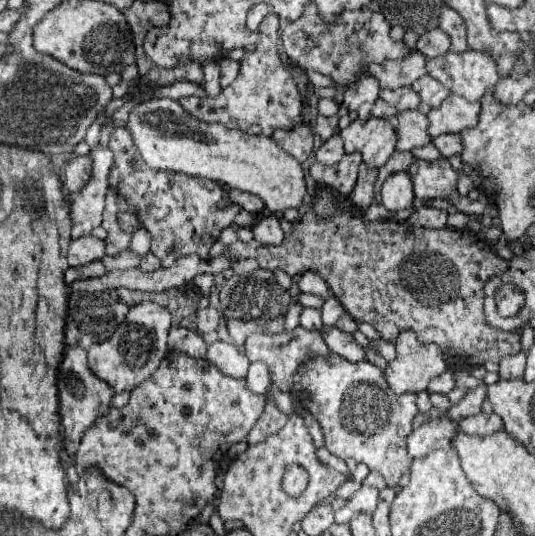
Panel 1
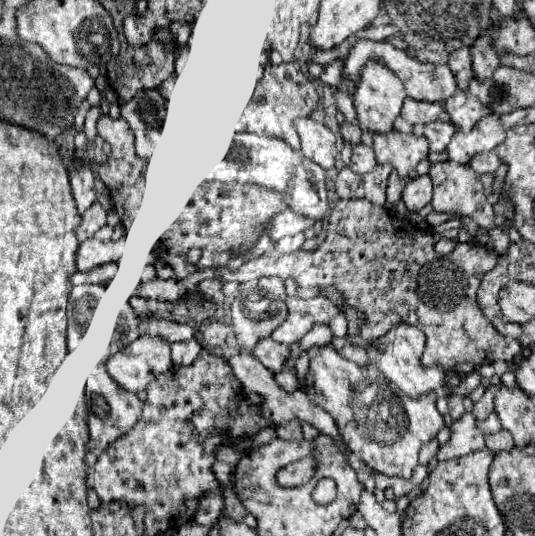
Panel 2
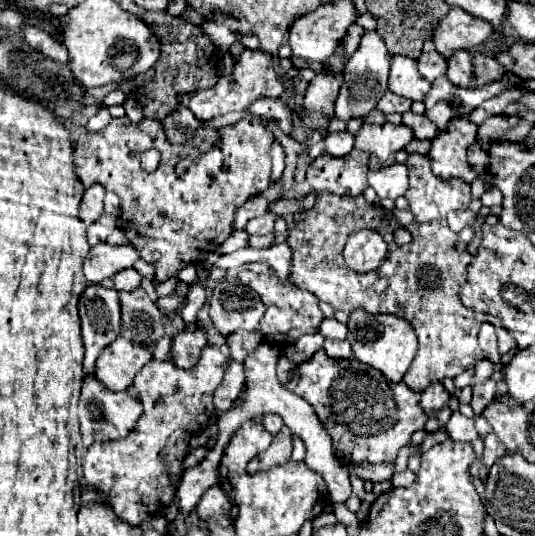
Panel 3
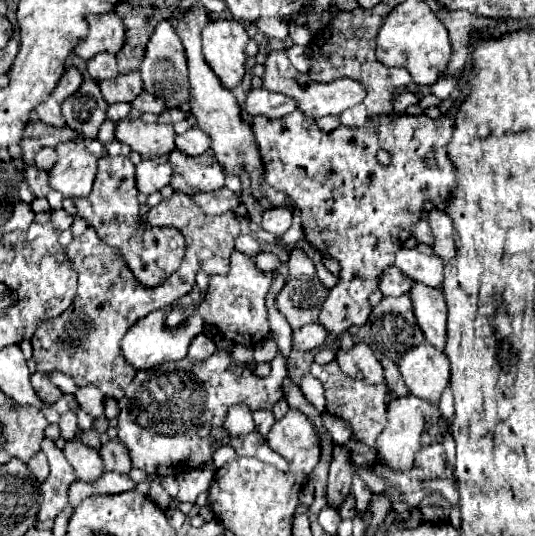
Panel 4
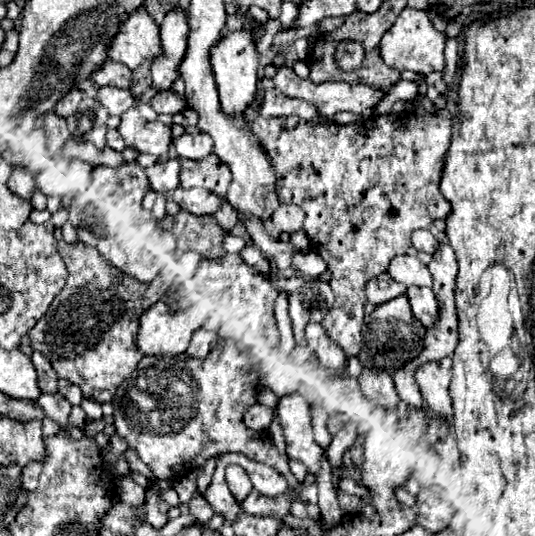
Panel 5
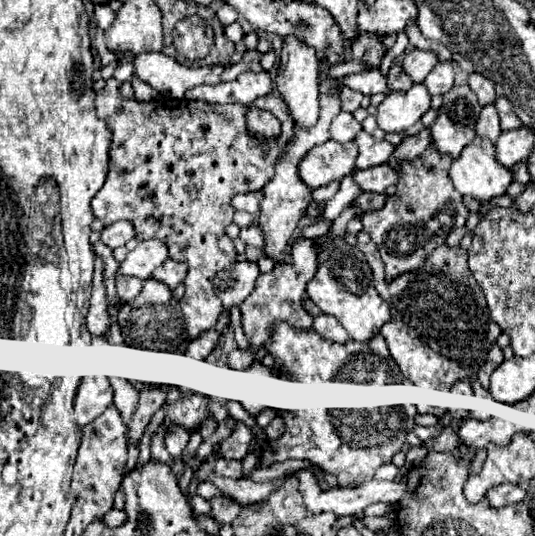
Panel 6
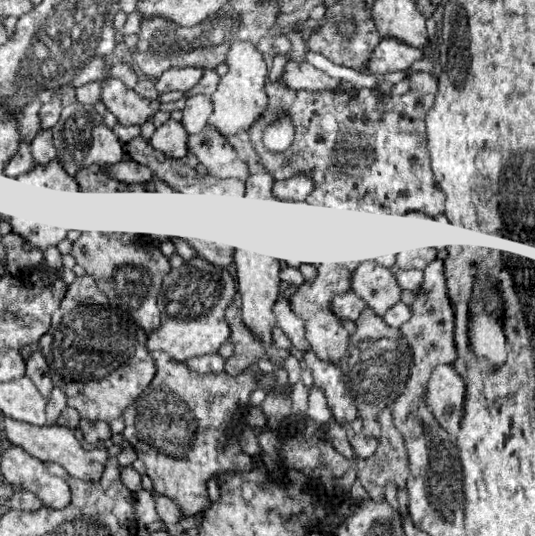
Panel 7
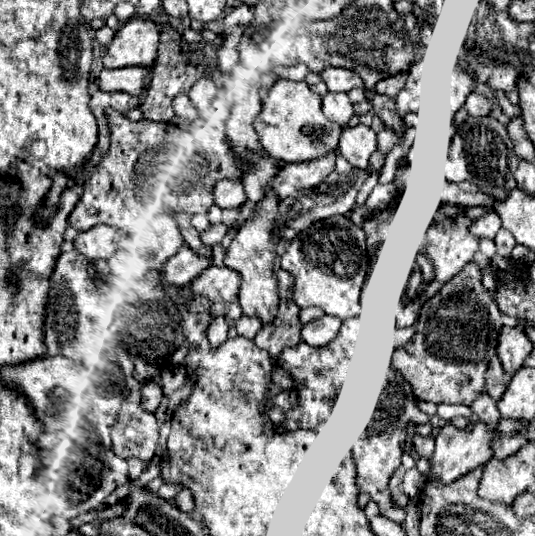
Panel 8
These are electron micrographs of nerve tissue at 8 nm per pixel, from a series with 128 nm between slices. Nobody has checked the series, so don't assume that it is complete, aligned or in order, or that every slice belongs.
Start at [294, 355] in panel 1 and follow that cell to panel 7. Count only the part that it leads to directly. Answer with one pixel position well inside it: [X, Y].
[326, 375]

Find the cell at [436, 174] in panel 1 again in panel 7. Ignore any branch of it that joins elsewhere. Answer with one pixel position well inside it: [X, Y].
[127, 268]

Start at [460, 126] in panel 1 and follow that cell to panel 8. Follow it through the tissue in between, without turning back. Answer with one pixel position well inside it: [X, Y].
[532, 220]

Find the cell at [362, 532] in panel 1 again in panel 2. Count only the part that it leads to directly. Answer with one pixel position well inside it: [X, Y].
[389, 527]

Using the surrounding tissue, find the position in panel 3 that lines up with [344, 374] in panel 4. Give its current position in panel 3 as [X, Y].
[190, 374]

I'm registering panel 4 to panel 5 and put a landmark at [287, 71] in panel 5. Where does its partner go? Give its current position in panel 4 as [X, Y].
[283, 67]

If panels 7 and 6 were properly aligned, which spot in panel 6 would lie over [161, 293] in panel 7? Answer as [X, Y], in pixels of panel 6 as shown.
[373, 258]

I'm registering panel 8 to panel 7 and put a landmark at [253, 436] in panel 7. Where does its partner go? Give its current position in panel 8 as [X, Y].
[268, 400]

